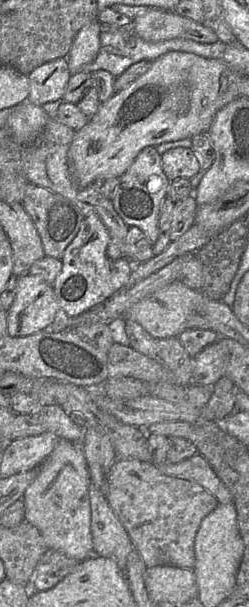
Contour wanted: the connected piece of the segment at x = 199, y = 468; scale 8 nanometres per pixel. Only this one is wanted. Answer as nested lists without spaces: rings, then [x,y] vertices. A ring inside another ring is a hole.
[[[199,453],[178,464],[164,462],[156,466],[165,475],[189,480],[198,484],[213,495],[219,503],[233,504],[231,492]]]

